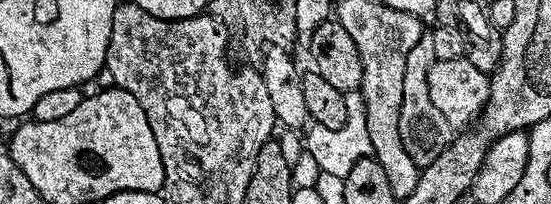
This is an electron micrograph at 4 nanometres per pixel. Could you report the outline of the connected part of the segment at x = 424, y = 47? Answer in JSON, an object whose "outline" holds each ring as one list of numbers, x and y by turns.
{"outline":[[422,34,421,39,407,53,407,65,403,72,403,105,399,115,399,133,403,147,417,166,424,169,433,163,455,138,455,129,439,113,439,108,431,102,431,89,427,89,427,75,431,73,431,65,437,63,435,48,431,34]]}

